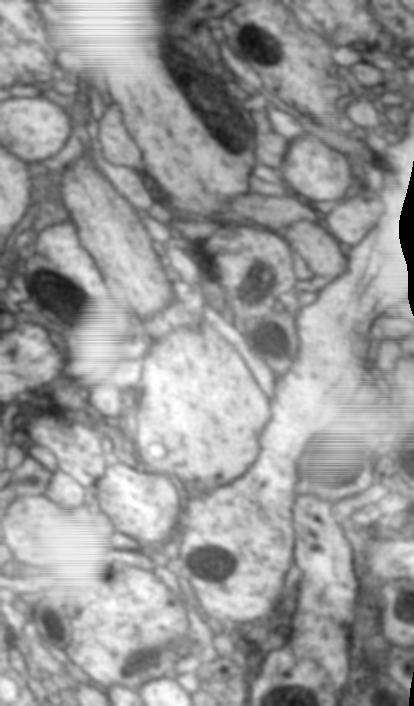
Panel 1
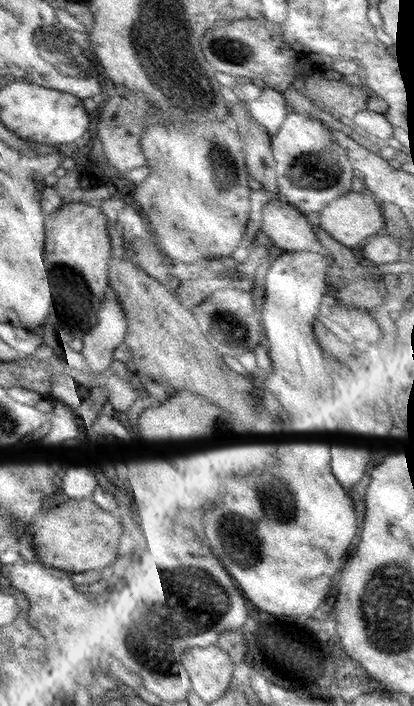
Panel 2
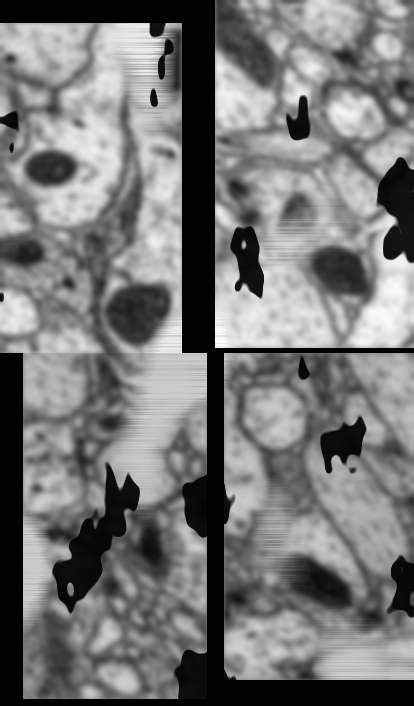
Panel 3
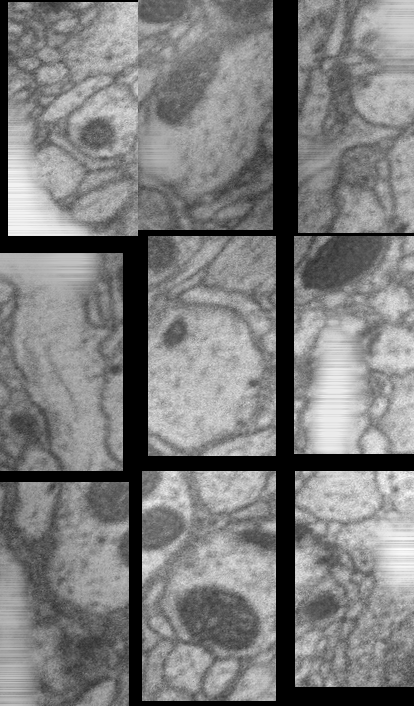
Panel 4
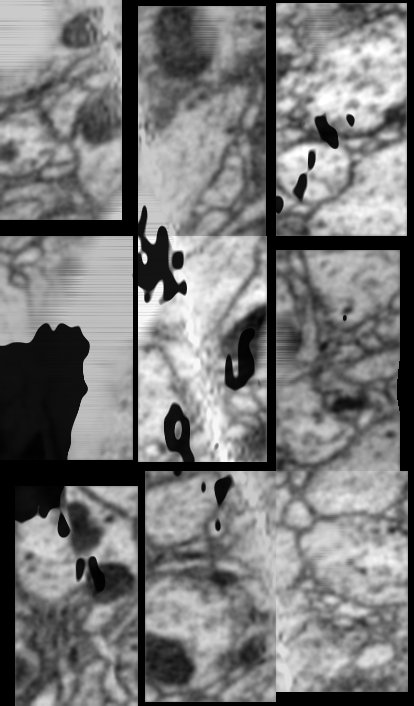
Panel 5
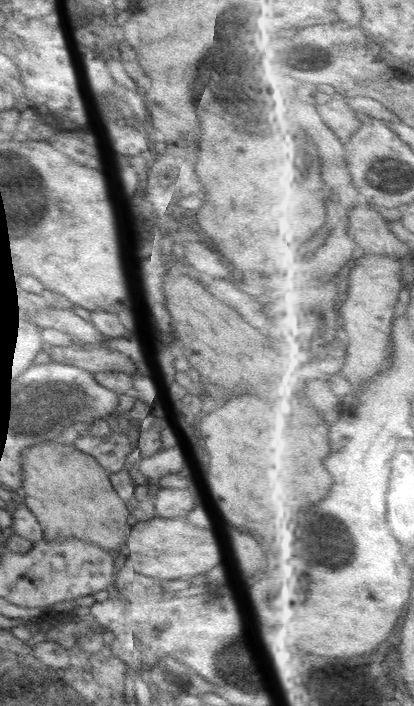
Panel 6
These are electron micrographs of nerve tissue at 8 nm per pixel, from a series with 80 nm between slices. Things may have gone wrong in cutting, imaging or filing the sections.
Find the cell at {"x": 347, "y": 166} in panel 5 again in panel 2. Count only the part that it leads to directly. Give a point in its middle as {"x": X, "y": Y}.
{"x": 34, "y": 113}

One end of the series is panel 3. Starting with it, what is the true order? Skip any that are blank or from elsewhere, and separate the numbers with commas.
3, 1, 5, 4, 6, 2

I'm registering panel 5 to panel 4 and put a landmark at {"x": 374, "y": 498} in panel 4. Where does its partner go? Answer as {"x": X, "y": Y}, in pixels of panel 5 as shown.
{"x": 286, "y": 567}

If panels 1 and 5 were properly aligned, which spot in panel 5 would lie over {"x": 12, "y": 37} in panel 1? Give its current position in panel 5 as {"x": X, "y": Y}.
{"x": 346, "y": 88}

